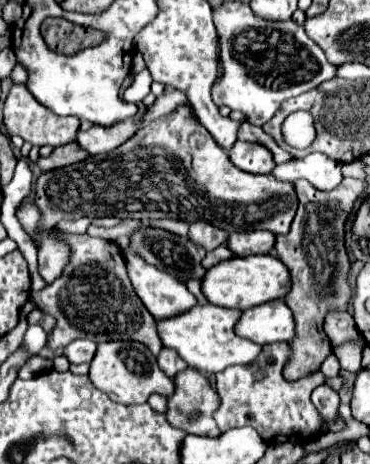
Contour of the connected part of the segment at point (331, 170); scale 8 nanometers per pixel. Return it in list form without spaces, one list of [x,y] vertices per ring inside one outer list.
[[[309,154],[303,160],[289,160],[283,164],[277,164],[271,172],[277,180],[295,182],[299,178],[309,180],[317,190],[333,190],[337,184],[341,184],[341,164],[335,160],[329,160],[325,154]]]

